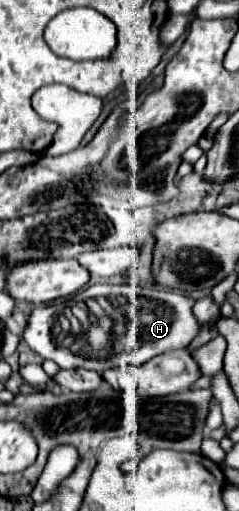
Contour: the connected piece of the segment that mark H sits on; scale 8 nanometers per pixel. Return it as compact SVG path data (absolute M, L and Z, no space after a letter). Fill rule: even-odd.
M91 285L81 289L77 295L71 295L67 299L57 299L51 305L33 309L29 317L29 325L23 331L23 337L27 345L39 353L43 359L55 361L61 369L93 369L93 371L107 371L109 367L119 365L143 365L147 359L153 359L155 355L161 355L163 351L171 349L183 349L187 347L201 329L201 323L193 315L193 303L195 299L185 297L175 291L159 289L159 291L135 291L135 305L137 305L137 317L125 317L125 285ZM99 315L109 317L109 329L99 325Z

